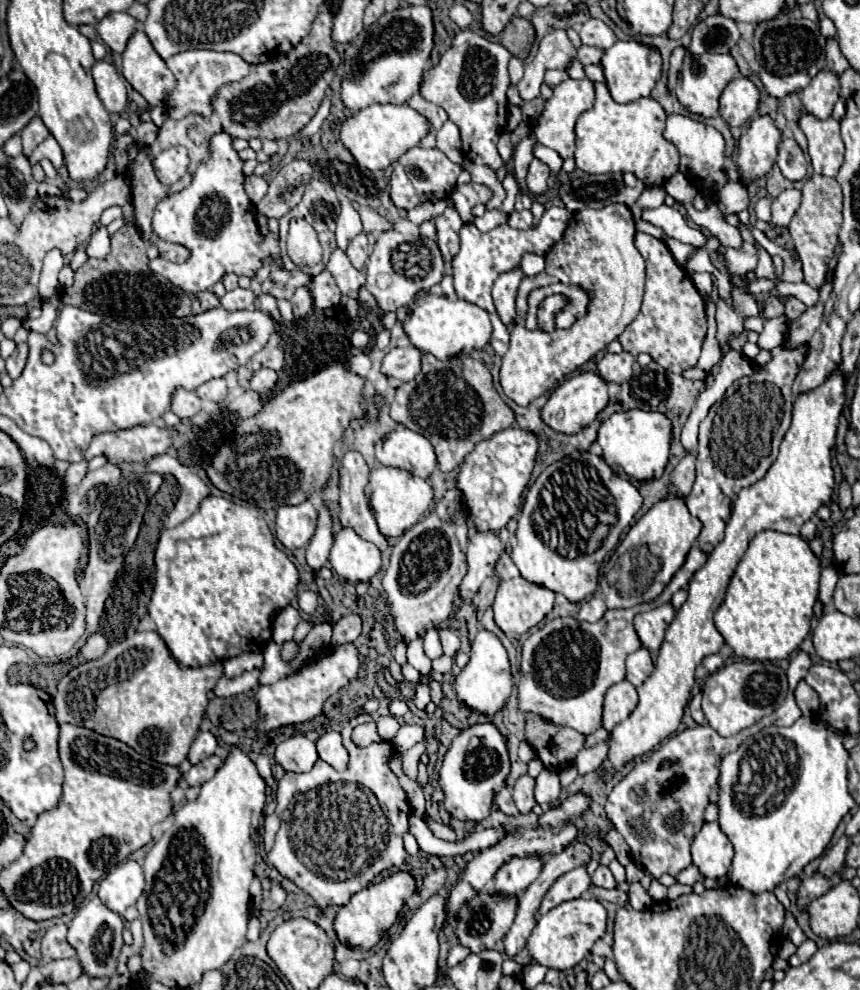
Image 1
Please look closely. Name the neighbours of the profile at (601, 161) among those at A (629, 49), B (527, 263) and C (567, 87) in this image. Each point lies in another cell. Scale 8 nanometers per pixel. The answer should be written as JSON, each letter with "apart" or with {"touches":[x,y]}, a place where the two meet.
{"A":{"touches":[620,102]},"B":"apart","C":{"touches":[579,116]}}

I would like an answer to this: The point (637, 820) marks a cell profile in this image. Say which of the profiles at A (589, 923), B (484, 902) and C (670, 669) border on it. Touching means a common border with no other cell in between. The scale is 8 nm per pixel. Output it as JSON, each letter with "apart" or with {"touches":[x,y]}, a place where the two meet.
{"A":"apart","B":"apart","C":{"touches":[655,748]}}

